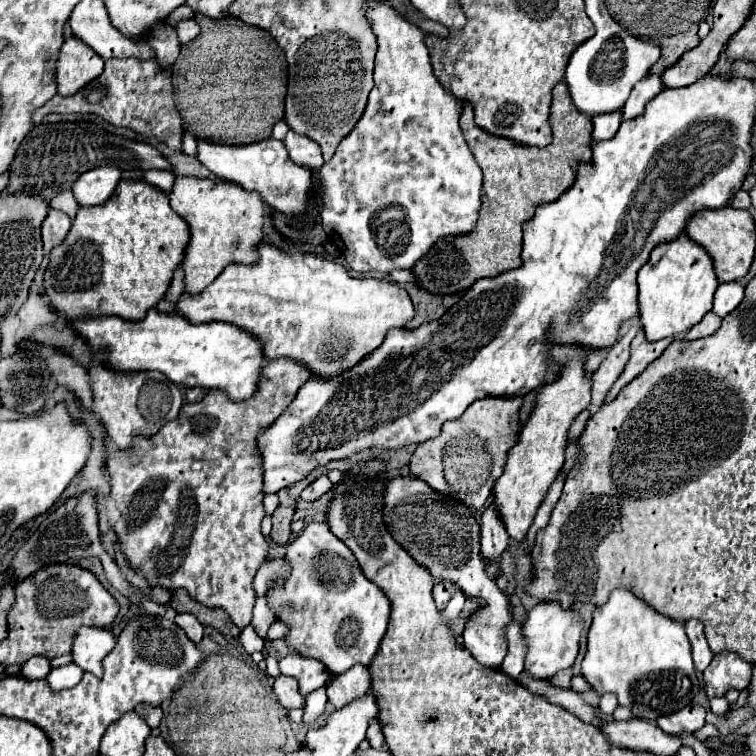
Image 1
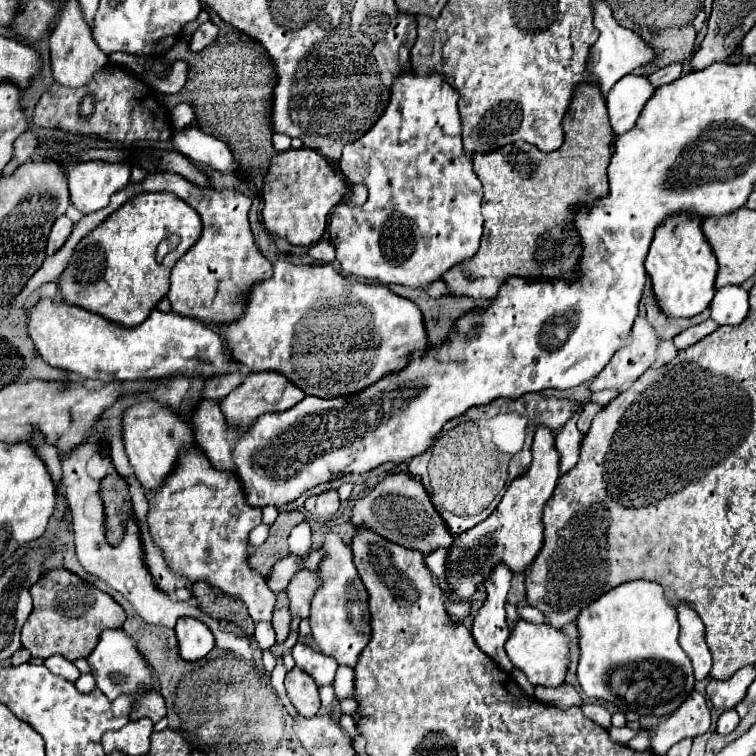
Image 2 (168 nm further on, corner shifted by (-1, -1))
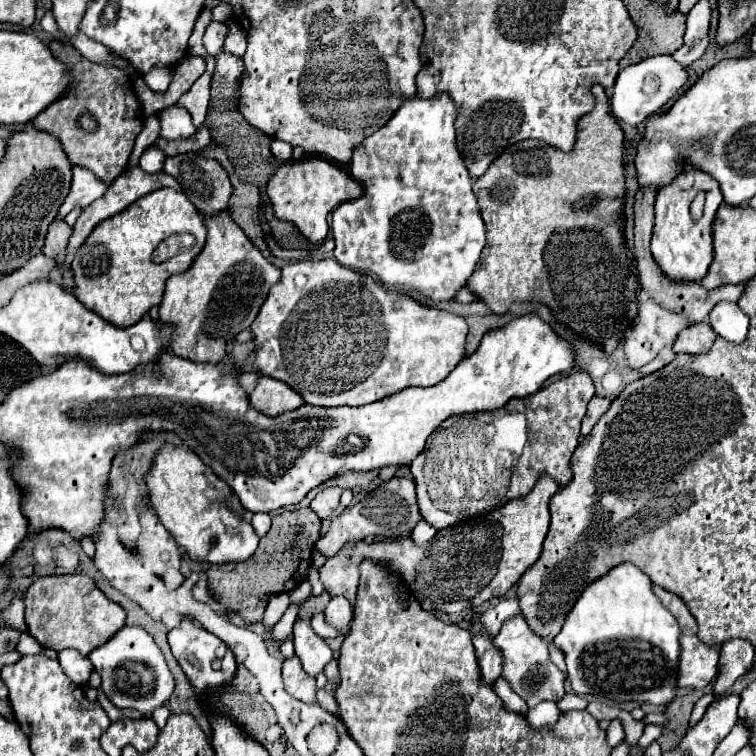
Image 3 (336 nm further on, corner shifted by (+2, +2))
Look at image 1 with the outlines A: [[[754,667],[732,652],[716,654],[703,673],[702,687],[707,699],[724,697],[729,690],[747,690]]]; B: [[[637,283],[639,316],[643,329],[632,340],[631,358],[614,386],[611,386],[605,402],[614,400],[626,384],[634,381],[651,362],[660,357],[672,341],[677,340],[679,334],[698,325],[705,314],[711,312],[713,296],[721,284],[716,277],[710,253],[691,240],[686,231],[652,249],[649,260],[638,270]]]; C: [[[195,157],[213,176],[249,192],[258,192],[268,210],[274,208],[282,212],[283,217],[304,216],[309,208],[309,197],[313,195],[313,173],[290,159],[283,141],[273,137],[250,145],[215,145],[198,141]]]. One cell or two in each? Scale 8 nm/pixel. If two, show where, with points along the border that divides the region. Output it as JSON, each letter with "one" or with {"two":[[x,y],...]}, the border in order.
{"A":"one","B":{"two":[[643,329],[642,332],[647,340],[656,340],[667,336],[676,337]]},"C":"one"}

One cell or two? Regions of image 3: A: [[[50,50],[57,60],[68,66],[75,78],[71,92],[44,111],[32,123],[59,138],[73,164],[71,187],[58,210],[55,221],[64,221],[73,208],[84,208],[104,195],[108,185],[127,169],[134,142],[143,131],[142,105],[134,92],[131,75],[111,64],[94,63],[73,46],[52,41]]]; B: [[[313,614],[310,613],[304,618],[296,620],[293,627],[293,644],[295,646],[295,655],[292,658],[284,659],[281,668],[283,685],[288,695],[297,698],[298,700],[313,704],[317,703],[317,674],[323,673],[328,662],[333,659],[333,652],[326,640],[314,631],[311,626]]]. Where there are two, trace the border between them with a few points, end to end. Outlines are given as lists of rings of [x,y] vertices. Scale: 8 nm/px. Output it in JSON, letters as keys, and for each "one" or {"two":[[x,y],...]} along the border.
{"A":{"two":[[73,166],[80,165],[91,170],[107,185]]},"B":{"two":[[294,655],[299,659],[303,669],[314,677]]}}

